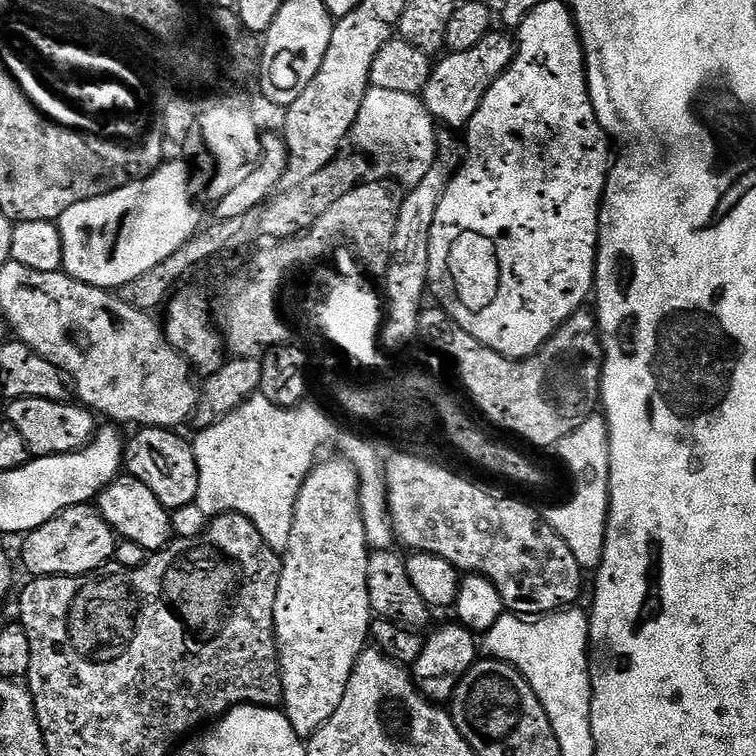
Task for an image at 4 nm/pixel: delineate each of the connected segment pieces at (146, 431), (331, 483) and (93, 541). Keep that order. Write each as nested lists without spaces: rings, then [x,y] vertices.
[[[140,428],[137,433],[124,449],[123,467],[127,475],[142,482],[142,486],[150,486],[154,498],[166,509],[175,510],[193,503],[198,494],[198,466],[191,443],[167,428]]]
[[[324,460],[315,465],[312,473],[306,478],[302,490],[296,499],[296,509],[292,512],[290,526],[290,542],[287,552],[282,556],[280,581],[278,582],[278,598],[274,602],[274,622],[276,623],[276,648],[280,651],[280,677],[284,687],[282,711],[290,726],[294,726],[294,734],[301,738],[311,738],[313,734],[332,717],[334,710],[342,703],[342,694],[346,694],[346,682],[350,682],[350,674],[364,652],[370,640],[370,629],[374,613],[370,606],[370,590],[368,589],[368,557],[370,549],[366,542],[366,526],[362,526],[360,513],[360,474],[349,460]]]
[[[91,503],[70,506],[50,522],[23,537],[24,549],[20,556],[29,577],[84,576],[87,572],[101,571],[115,557],[118,537],[102,514]]]

